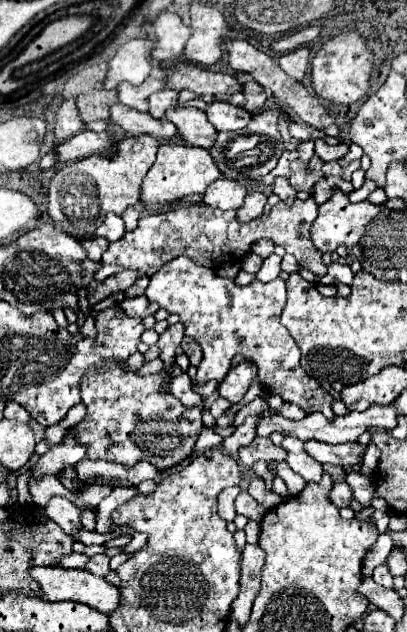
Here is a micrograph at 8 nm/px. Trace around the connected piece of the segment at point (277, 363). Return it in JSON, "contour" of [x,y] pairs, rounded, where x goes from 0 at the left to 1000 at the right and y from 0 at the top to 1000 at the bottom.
{"contour":[[[440,405],[371,437],[356,468],[415,497],[435,497],[455,513],[455,528],[494,544],[499,570],[484,579],[479,608],[504,608],[514,601],[543,604],[563,589],[568,566],[597,560],[631,576],[636,601],[661,623],[686,623],[700,636],[740,642],[754,655],[789,652],[808,665],[823,661],[813,623],[744,589],[735,579],[740,557],[705,519],[686,509],[700,481],[700,446],[690,440],[656,449],[622,443],[612,453],[587,456],[572,443],[528,437],[518,424],[499,424],[459,411],[459,405]]]}

